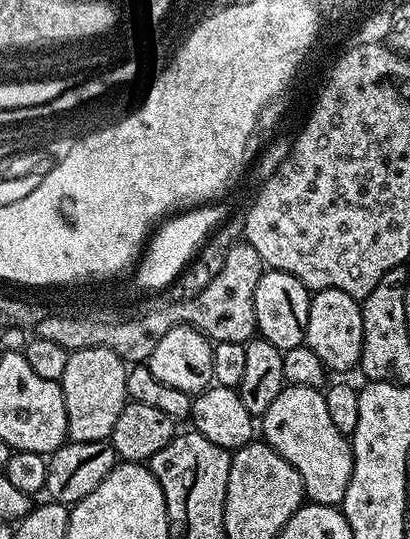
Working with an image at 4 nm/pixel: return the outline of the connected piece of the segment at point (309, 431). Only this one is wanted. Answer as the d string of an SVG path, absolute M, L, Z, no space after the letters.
M284 384L277 399L273 399L263 413L261 437L290 463L297 475L301 475L308 502L342 506L355 456L351 453L348 434L337 431L333 418L325 408L323 393L316 386Z

